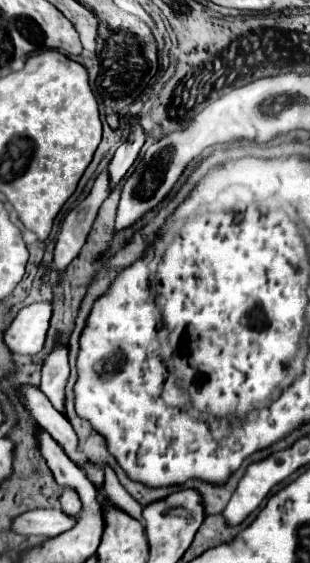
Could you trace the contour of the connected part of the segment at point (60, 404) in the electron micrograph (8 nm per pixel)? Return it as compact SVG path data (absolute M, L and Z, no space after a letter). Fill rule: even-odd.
M62 339L56 341L52 353L46 357L42 367L42 383L40 389L50 399L50 403L64 413L64 385L70 375L68 367L68 347Z

